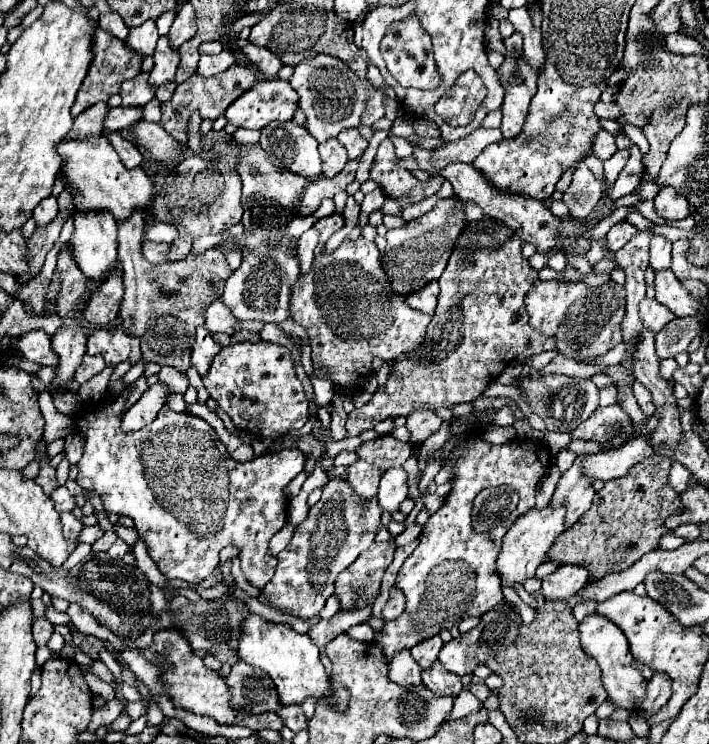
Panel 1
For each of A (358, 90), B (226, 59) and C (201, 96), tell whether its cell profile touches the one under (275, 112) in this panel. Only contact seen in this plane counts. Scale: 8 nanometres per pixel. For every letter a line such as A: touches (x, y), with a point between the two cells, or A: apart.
A: touches (295, 92)
B: apart
C: touches (237, 97)

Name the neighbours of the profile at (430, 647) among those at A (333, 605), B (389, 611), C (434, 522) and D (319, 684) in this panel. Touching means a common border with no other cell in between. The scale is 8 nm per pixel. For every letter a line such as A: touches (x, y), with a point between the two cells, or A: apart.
A: apart
B: apart
C: touches (424, 639)
D: apart

